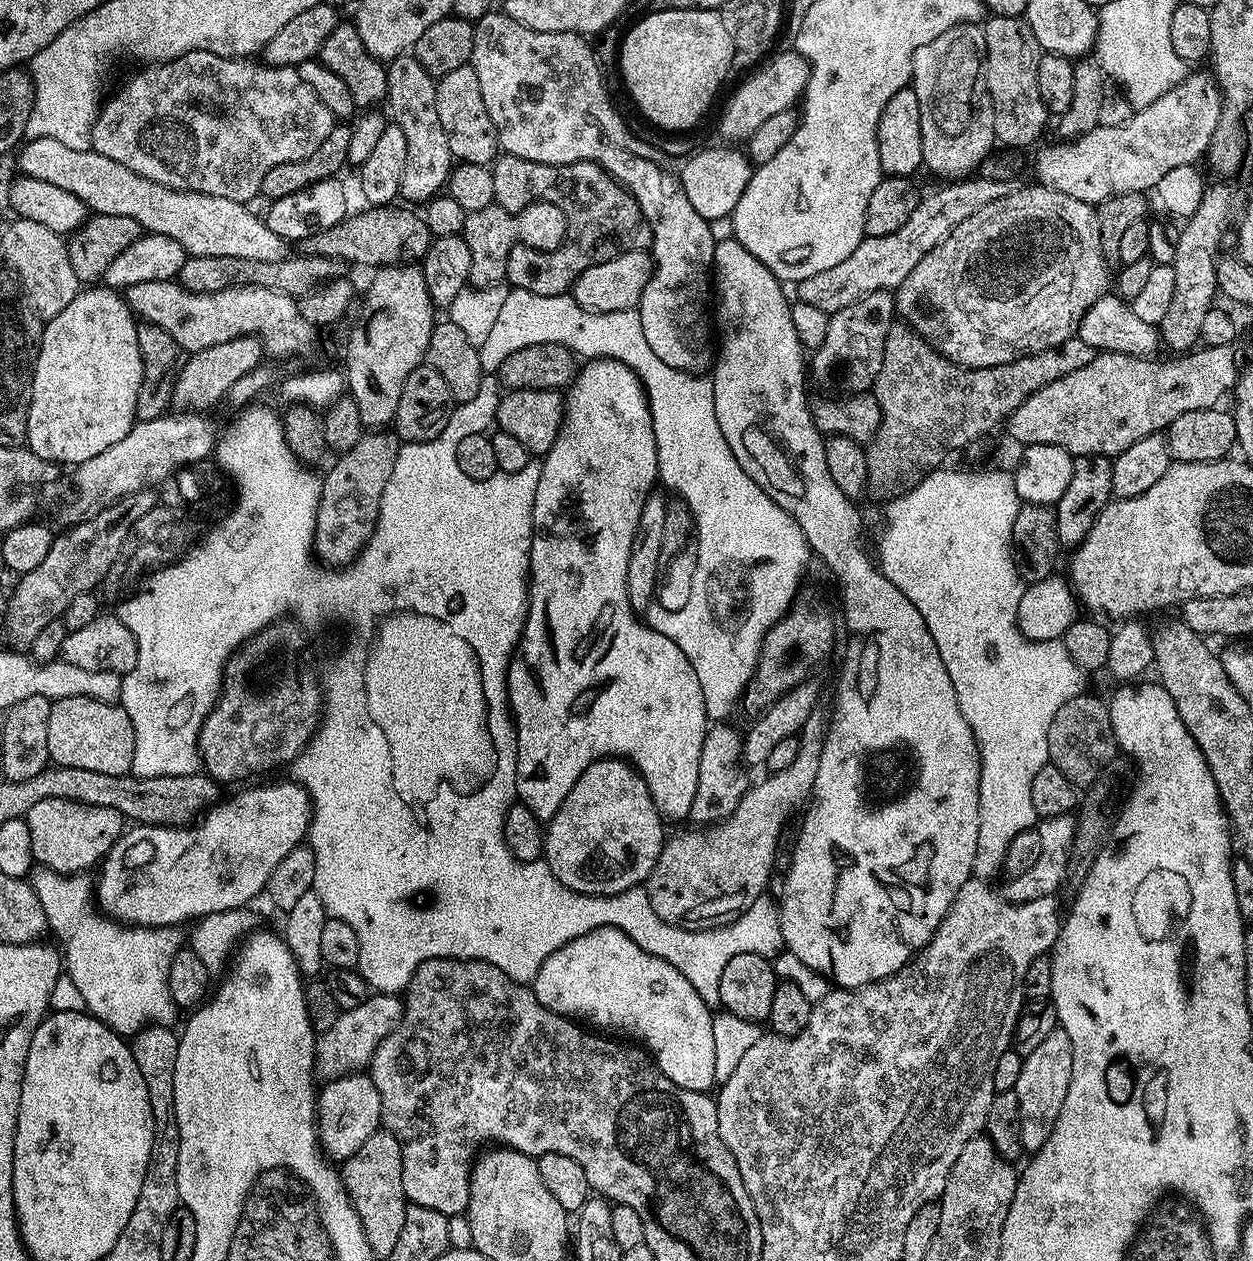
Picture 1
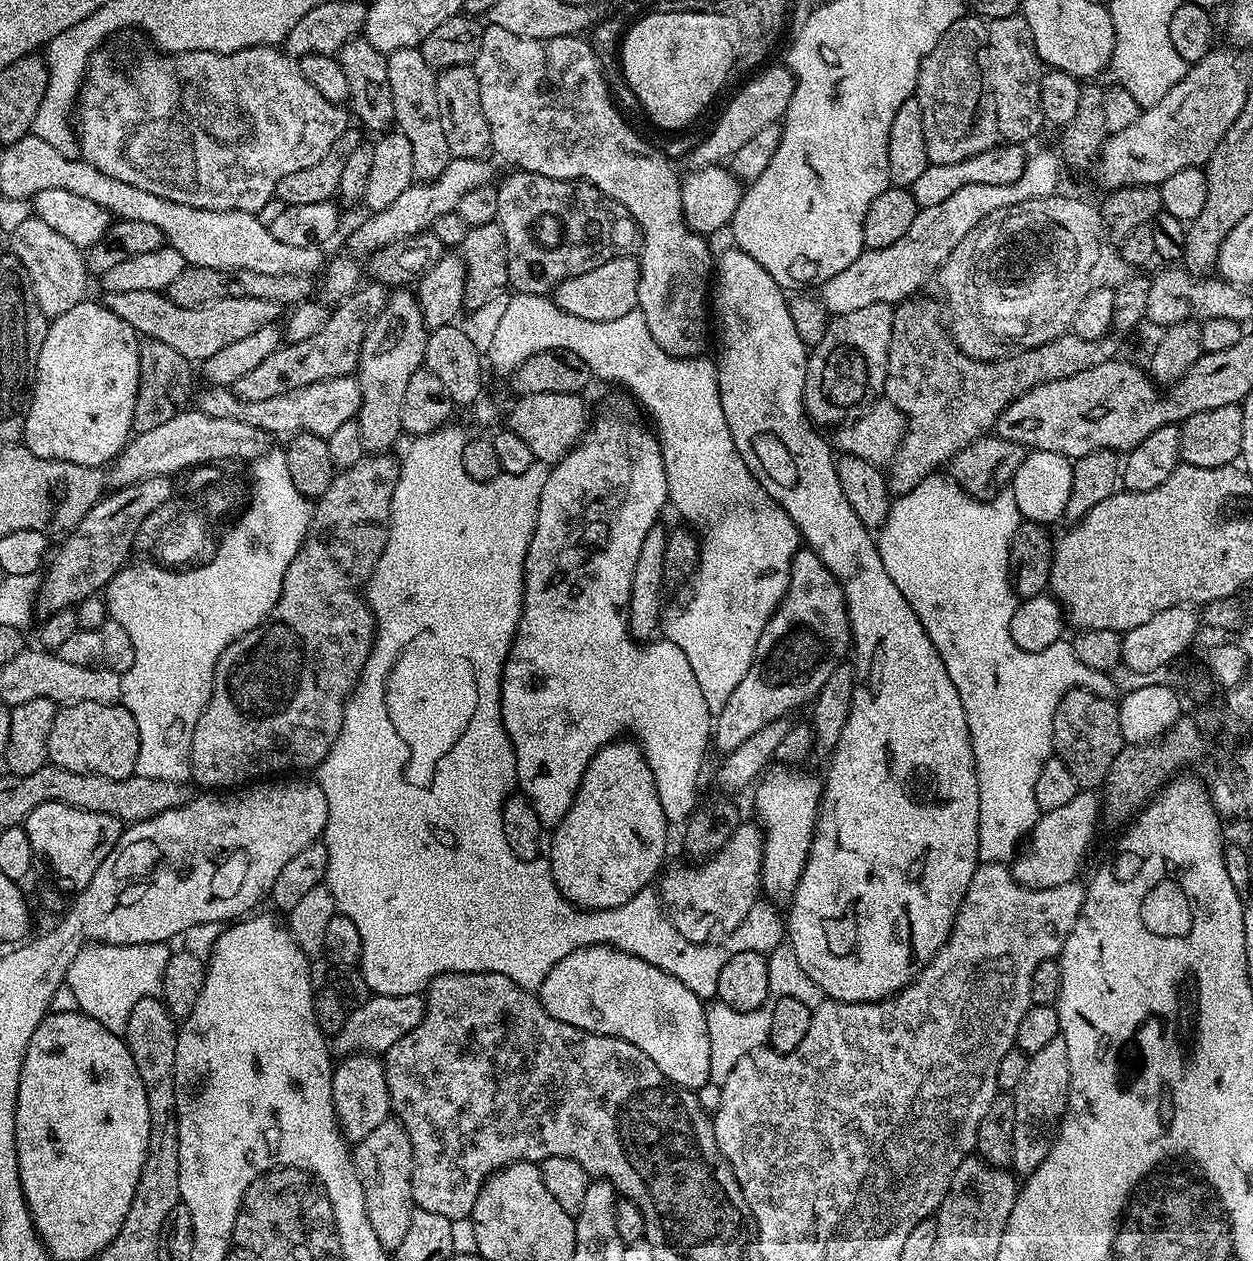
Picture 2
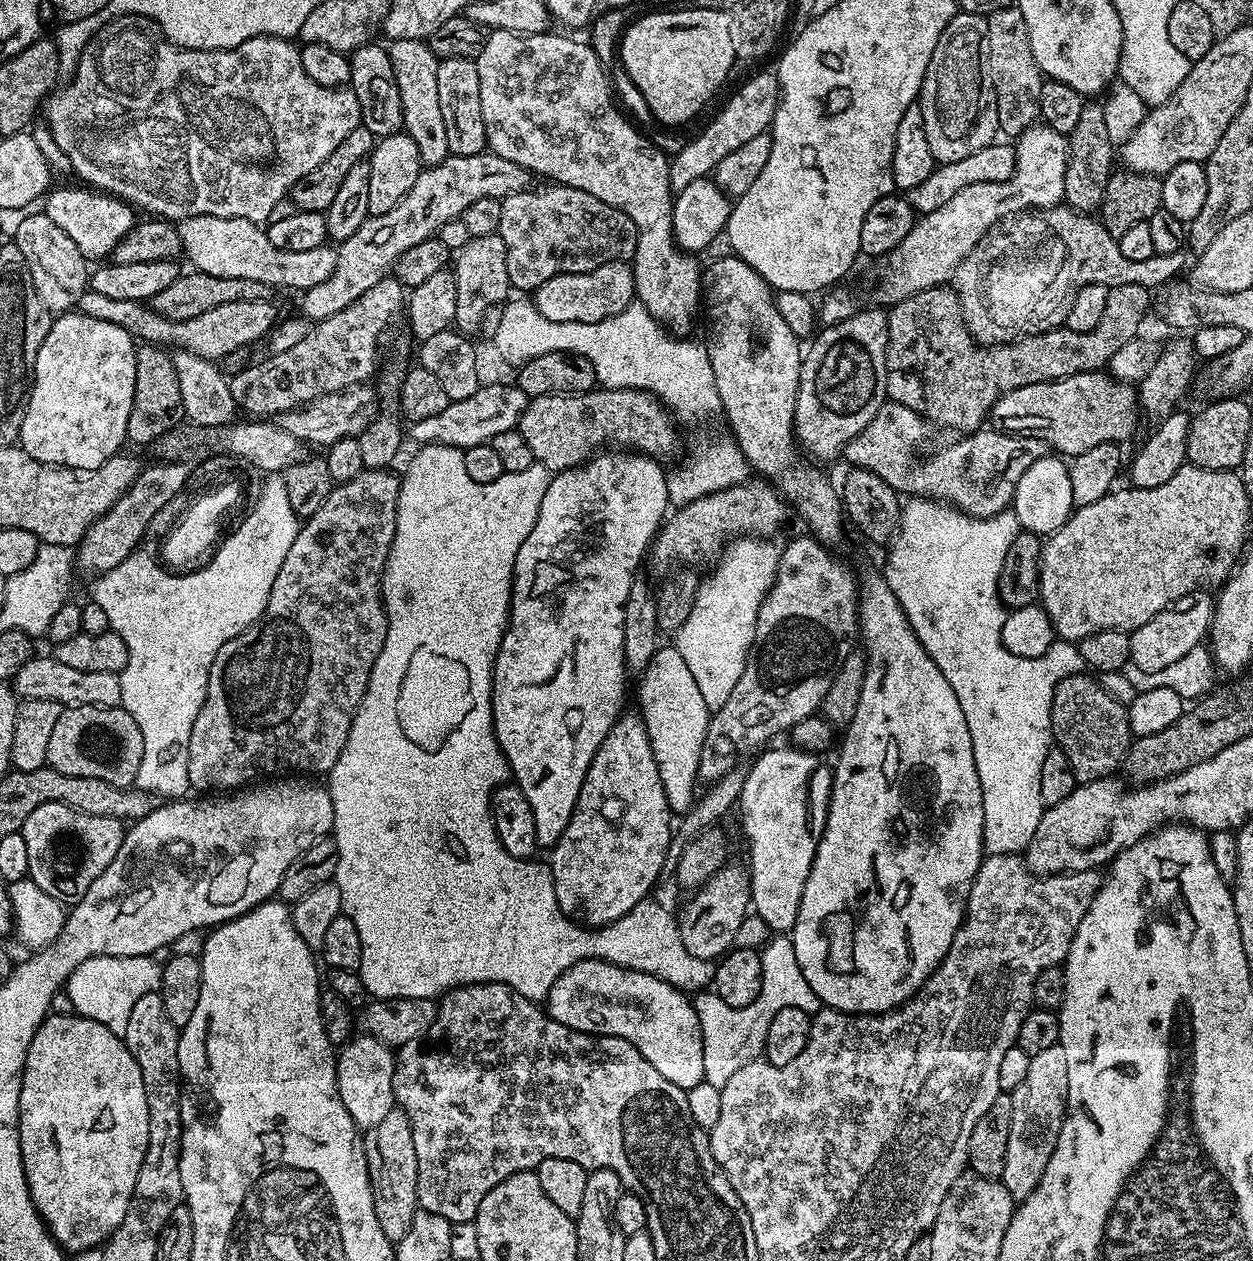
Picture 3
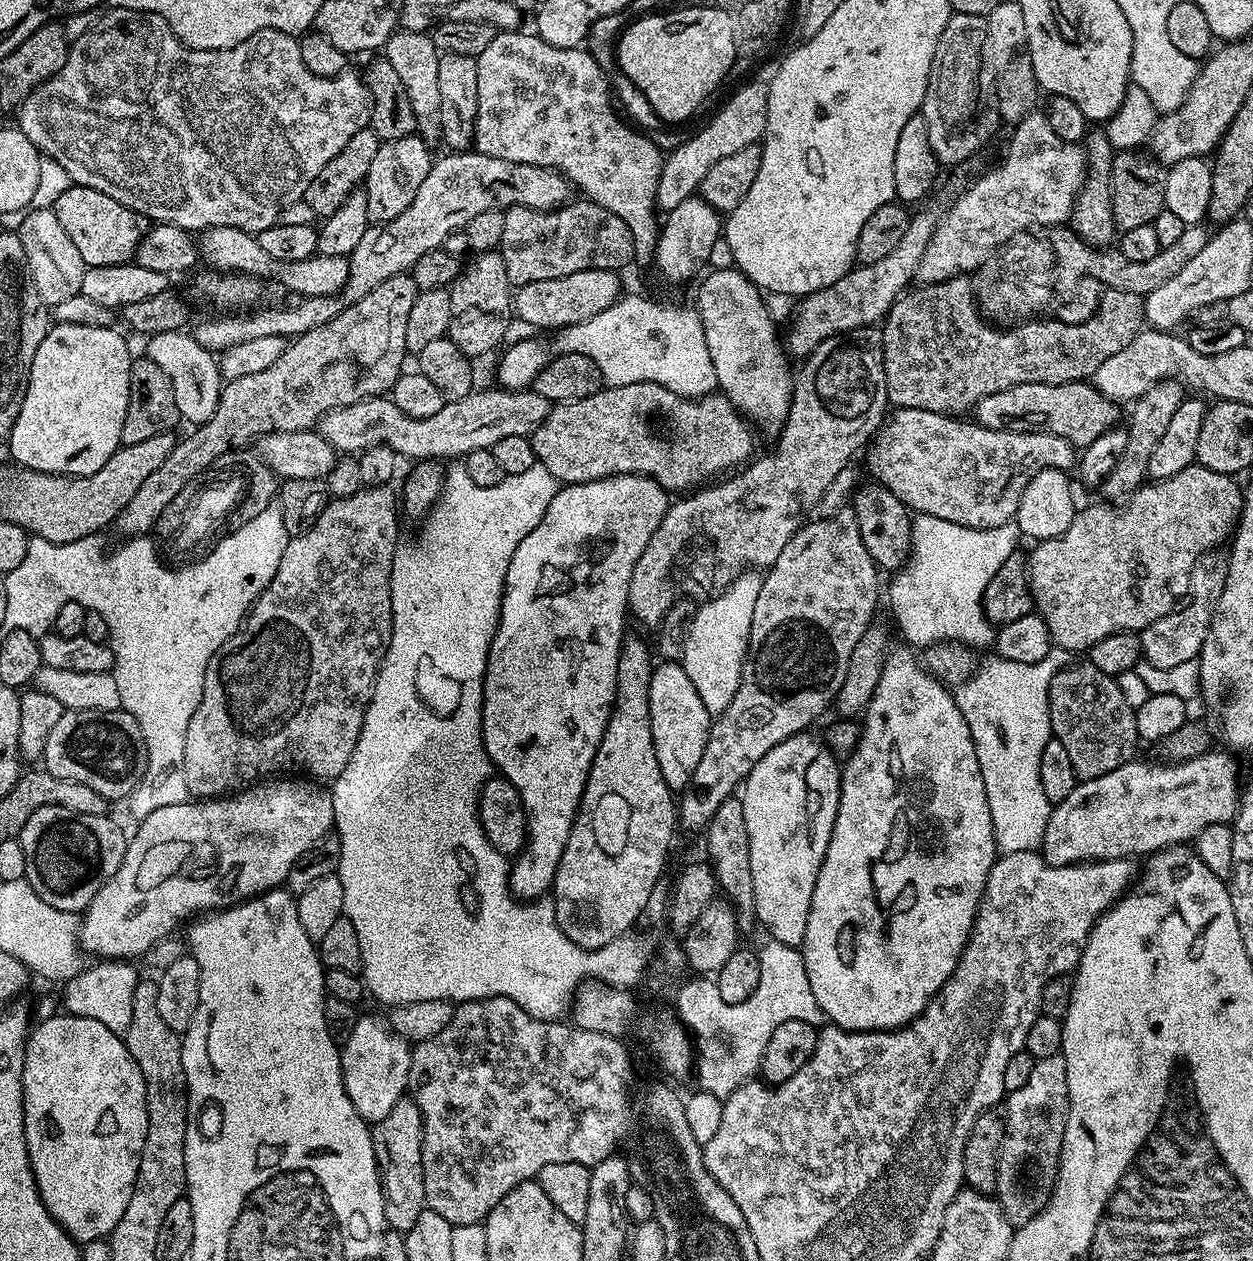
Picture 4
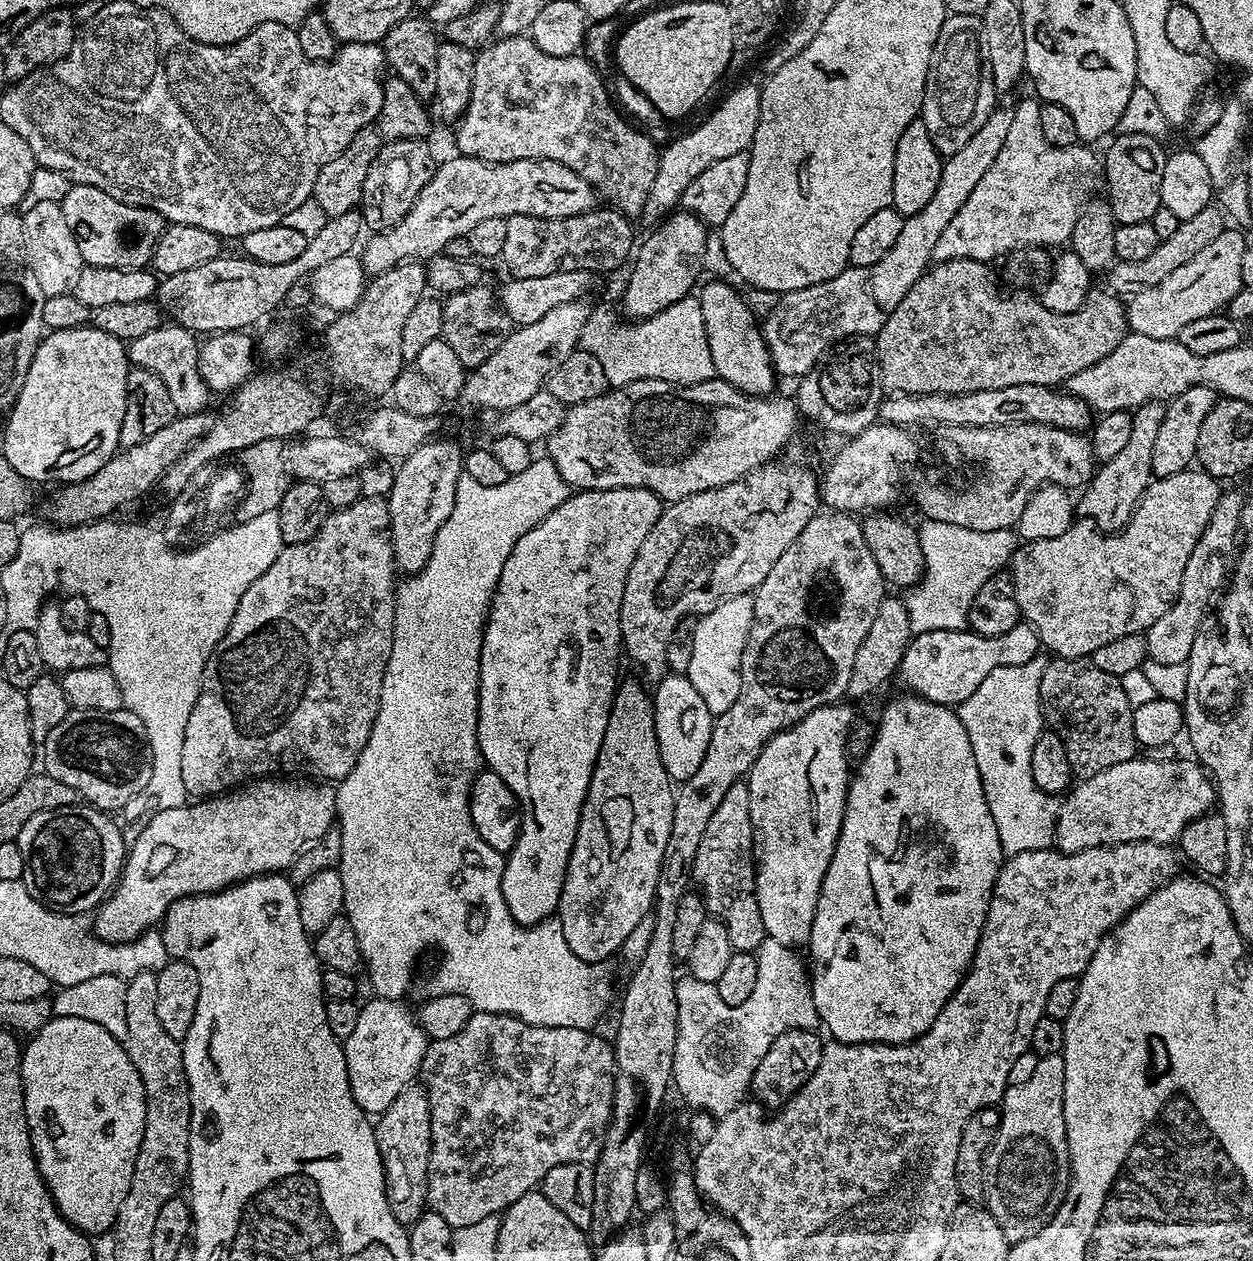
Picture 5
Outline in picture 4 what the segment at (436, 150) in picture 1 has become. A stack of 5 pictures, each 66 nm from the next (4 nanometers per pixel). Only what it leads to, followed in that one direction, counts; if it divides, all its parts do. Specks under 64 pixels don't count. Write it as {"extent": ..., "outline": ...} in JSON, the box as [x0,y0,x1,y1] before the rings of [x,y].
{"extent":[383,30,443,146],"outline":[[[397,30],[384,43],[383,59],[394,66],[398,78],[402,78],[402,86],[406,90],[406,98],[410,100],[410,110],[416,123],[415,135],[424,139],[429,146],[438,145],[443,141],[442,134],[442,97],[438,90],[438,66],[441,52],[436,49],[428,32],[405,32]]]}

